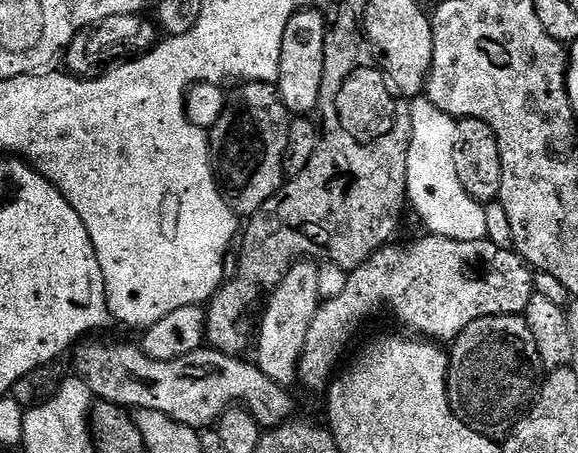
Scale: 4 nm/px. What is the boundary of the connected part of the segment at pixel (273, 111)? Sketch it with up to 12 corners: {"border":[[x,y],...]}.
{"border":[[272,82],[234,87],[208,128],[225,204],[252,217],[286,182],[291,116]]}

